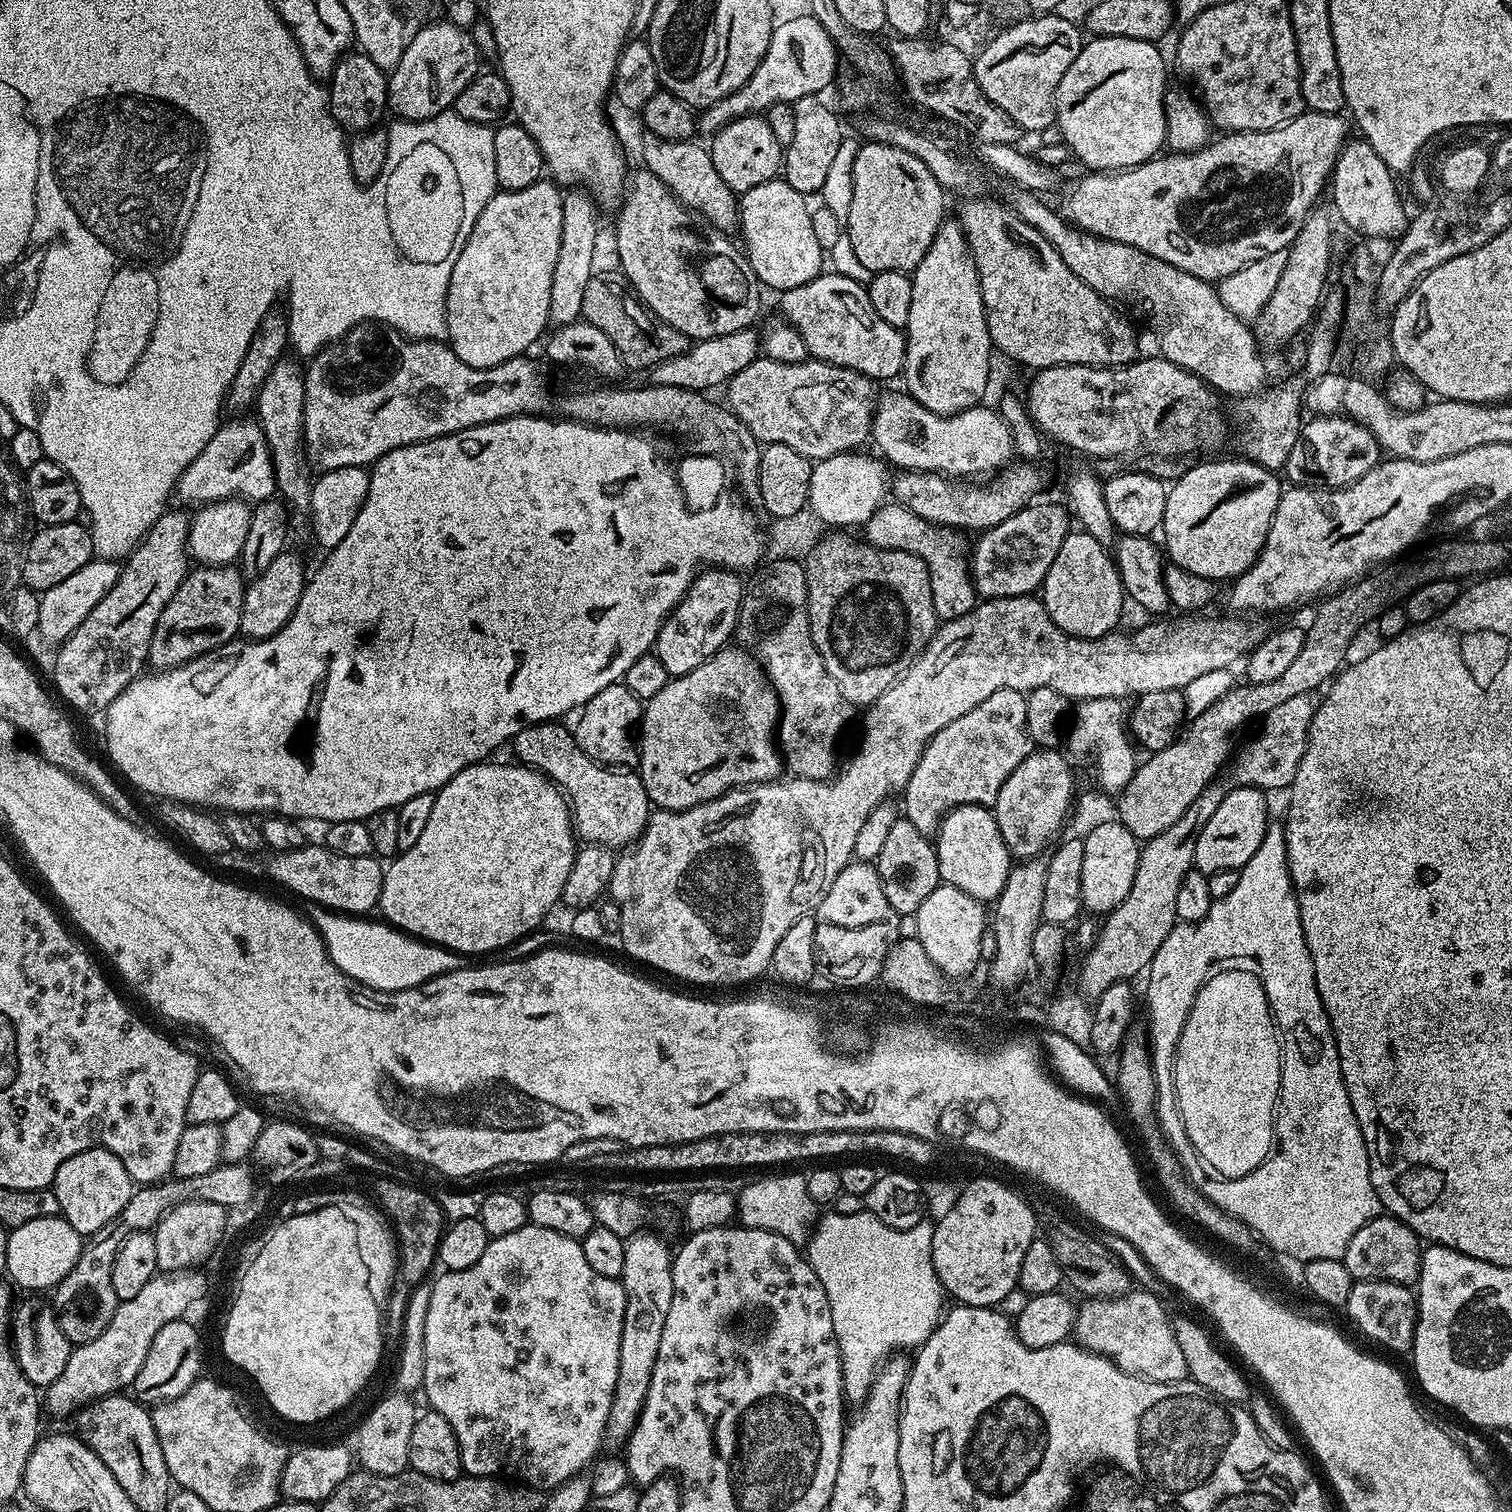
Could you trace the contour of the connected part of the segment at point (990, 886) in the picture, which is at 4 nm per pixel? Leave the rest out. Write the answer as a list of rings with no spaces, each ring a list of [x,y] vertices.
[[[963,804],[951,808],[934,837],[941,881],[981,902],[995,902],[1006,886],[1014,858],[998,830],[995,815],[985,805]]]

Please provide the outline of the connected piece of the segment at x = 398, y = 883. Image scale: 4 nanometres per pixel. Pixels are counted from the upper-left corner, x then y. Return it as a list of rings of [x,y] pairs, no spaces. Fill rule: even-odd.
[[[481,762],[454,774],[450,782],[446,782],[436,793],[434,798],[434,811],[426,821],[426,827],[418,842],[410,846],[410,850],[399,853],[391,861],[392,865],[384,868],[384,881],[378,912],[383,919],[394,928],[417,938],[428,941],[429,944],[440,945],[451,952],[471,954],[470,952],[496,952],[499,948],[507,949],[523,940],[524,937],[535,933],[540,923],[548,916],[548,911],[557,903],[561,903],[566,886],[566,878],[570,878],[572,867],[576,861],[578,851],[578,837],[574,831],[570,805],[563,792],[548,779],[547,776],[537,772],[535,768],[526,768],[519,762],[512,764],[492,764]]]

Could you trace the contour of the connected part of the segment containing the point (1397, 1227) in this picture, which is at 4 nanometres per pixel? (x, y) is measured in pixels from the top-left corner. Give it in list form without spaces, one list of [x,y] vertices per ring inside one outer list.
[[[1381,1214],[1366,1222],[1366,1226],[1362,1226],[1362,1230],[1350,1238],[1350,1246],[1346,1246],[1342,1259],[1353,1281],[1389,1280],[1412,1286],[1420,1279],[1421,1255],[1422,1241],[1416,1232],[1395,1216]]]

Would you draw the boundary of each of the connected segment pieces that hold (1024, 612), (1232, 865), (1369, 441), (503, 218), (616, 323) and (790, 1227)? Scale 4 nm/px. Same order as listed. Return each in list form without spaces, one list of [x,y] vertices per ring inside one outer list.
[[[1035,595],[1003,596],[997,600],[981,599],[976,607],[970,609],[966,614],[962,614],[953,620],[943,621],[937,627],[936,635],[932,637],[932,641],[924,647],[924,653],[874,703],[867,705],[865,712],[868,713],[864,716],[864,737],[860,740],[860,749],[845,764],[843,761],[838,774],[826,780],[807,780],[801,776],[792,776],[787,778],[788,780],[768,780],[765,784],[748,782],[739,788],[732,788],[729,792],[724,792],[718,798],[707,800],[698,806],[687,808],[681,812],[653,811],[648,817],[648,825],[644,828],[644,833],[635,840],[631,847],[621,851],[616,856],[612,880],[608,883],[611,903],[620,907],[618,939],[624,943],[625,950],[634,959],[641,960],[642,963],[649,964],[650,967],[657,968],[658,971],[665,972],[668,976],[677,976],[680,980],[689,980],[692,984],[744,984],[747,980],[762,975],[764,971],[767,973],[774,950],[778,946],[778,942],[782,942],[782,934],[786,934],[786,930],[790,930],[790,926],[794,926],[794,922],[798,922],[798,918],[809,915],[830,890],[834,878],[838,878],[840,871],[853,859],[854,841],[858,838],[858,830],[862,830],[866,817],[870,815],[870,810],[874,810],[874,806],[885,803],[891,797],[888,796],[891,792],[899,793],[908,785],[918,762],[922,758],[924,747],[930,743],[934,734],[938,734],[938,730],[942,730],[942,726],[950,726],[950,722],[954,722],[954,718],[962,718],[962,714],[974,710],[974,706],[986,702],[986,698],[990,698],[990,694],[994,694],[1003,688],[1027,694],[1038,686],[1050,686],[1054,690],[1058,690],[1058,694],[1067,696],[1069,701],[1072,702],[1093,700],[1094,698],[1120,700],[1125,698],[1124,696],[1129,696],[1129,698],[1138,697],[1142,694],[1150,694],[1154,690],[1174,690],[1175,688],[1183,690],[1187,684],[1194,682],[1194,678],[1206,674],[1209,670],[1231,669],[1235,660],[1243,661],[1248,653],[1253,652],[1268,637],[1270,625],[1264,621],[1267,619],[1241,618],[1236,614],[1231,615],[1224,616],[1221,620],[1180,618],[1184,620],[1176,620],[1173,624],[1148,624],[1145,628],[1138,629],[1133,634],[1132,640],[1127,640],[1120,633],[1120,630],[1107,632],[1099,640],[1087,640],[1077,636],[1067,636],[1052,621],[1050,614],[1044,609],[1043,599],[1037,598]]]
[[[1232,787],[1222,798],[1218,810],[1202,826],[1202,830],[1196,839],[1194,846],[1194,868],[1195,871],[1205,874],[1230,870],[1231,872],[1242,869],[1254,854],[1258,854],[1258,846],[1268,833],[1270,817],[1268,817],[1269,797],[1261,792],[1259,788]]]
[[[1345,415],[1319,416],[1303,421],[1300,437],[1294,442],[1294,450],[1286,458],[1282,469],[1292,486],[1314,488],[1345,488],[1350,482],[1358,482],[1362,474],[1370,474],[1382,459],[1380,444],[1363,424]]]
[[[541,178],[535,184],[526,186],[526,190],[506,192],[498,190],[486,202],[482,214],[474,222],[474,230],[470,230],[470,238],[466,238],[466,246],[462,254],[458,254],[458,262],[454,262],[454,270],[450,274],[450,286],[446,294],[446,322],[448,323],[447,343],[454,350],[454,354],[466,366],[471,368],[493,368],[507,360],[523,357],[524,352],[540,336],[540,331],[548,324],[548,311],[553,311],[554,305],[550,302],[550,282],[554,278],[554,262],[558,262],[558,246],[560,245],[560,227],[562,226],[562,202],[564,201],[561,189],[556,189],[547,178]]]
[[[593,278],[586,282],[586,294],[582,294],[580,315],[612,339],[614,346],[620,351],[620,359],[629,369],[650,370],[664,360],[681,356],[686,350],[686,338],[683,334],[653,318],[643,307],[636,308],[637,301],[632,300],[612,296],[612,288],[606,281]]]
[[[784,1172],[781,1176],[764,1176],[745,1186],[736,1196],[736,1216],[745,1228],[770,1230],[782,1234],[791,1244],[807,1245],[818,1219],[818,1205],[806,1191],[807,1175]]]

